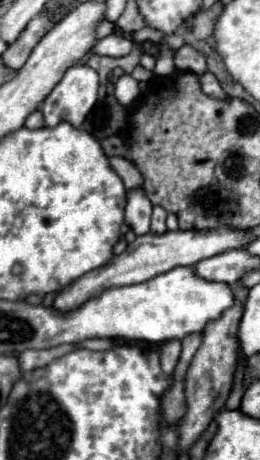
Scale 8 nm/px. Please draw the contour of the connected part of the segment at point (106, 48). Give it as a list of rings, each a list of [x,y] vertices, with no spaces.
[[[108,35],[100,39],[98,45],[94,45],[94,51],[98,51],[98,55],[108,55],[108,57],[126,57],[132,53],[132,49],[134,43],[120,35]]]

